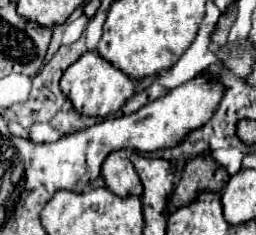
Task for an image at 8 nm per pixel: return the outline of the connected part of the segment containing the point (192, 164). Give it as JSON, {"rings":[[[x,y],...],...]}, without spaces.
{"rings":[[[200,154],[194,160],[188,160],[186,168],[182,170],[178,188],[170,196],[170,204],[176,208],[184,206],[196,198],[198,190],[220,192],[224,190],[228,180],[230,180],[230,174],[222,164],[218,164],[208,154]]]}

